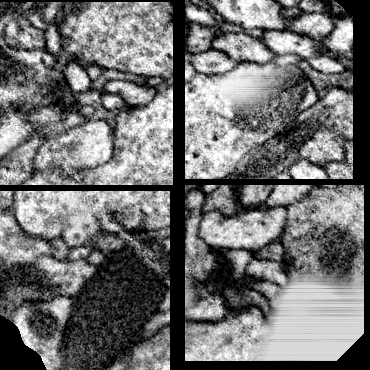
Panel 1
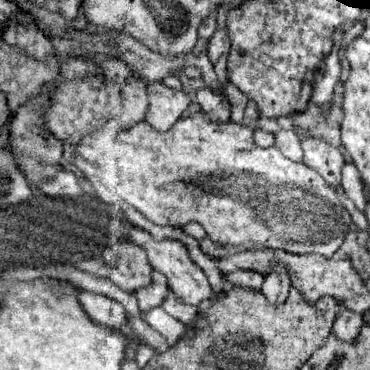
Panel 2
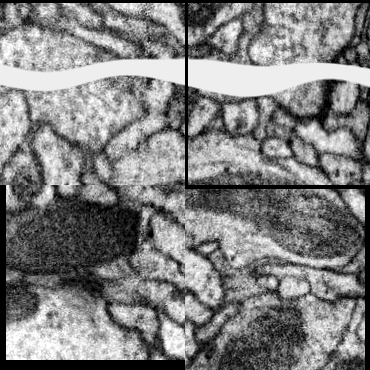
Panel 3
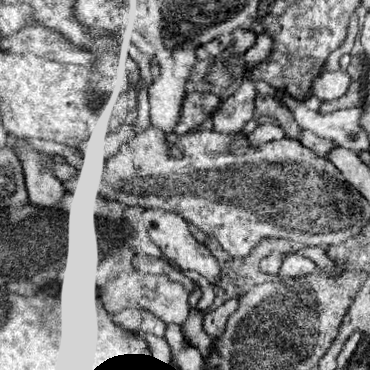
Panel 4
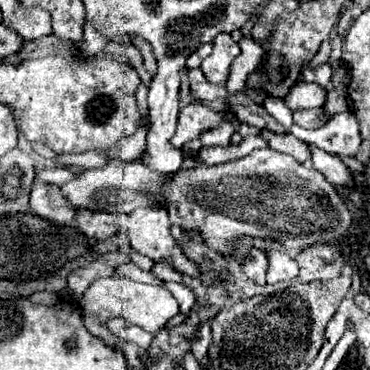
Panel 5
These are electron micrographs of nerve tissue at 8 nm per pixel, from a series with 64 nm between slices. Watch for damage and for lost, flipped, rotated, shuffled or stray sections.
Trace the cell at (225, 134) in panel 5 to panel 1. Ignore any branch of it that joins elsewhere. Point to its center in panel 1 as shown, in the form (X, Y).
(114, 102)

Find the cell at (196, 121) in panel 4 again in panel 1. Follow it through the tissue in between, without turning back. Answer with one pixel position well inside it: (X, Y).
(91, 145)

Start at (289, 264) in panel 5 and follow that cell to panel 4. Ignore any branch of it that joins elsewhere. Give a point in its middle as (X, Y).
(294, 266)

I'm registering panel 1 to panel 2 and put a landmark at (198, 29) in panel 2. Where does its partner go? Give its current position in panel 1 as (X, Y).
(62, 62)

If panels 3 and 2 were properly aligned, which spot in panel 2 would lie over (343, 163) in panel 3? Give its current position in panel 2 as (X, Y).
(320, 150)

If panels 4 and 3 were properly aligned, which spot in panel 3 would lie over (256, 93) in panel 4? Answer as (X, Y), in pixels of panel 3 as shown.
(263, 105)

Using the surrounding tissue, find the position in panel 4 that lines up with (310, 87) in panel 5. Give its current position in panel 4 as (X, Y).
(327, 77)

